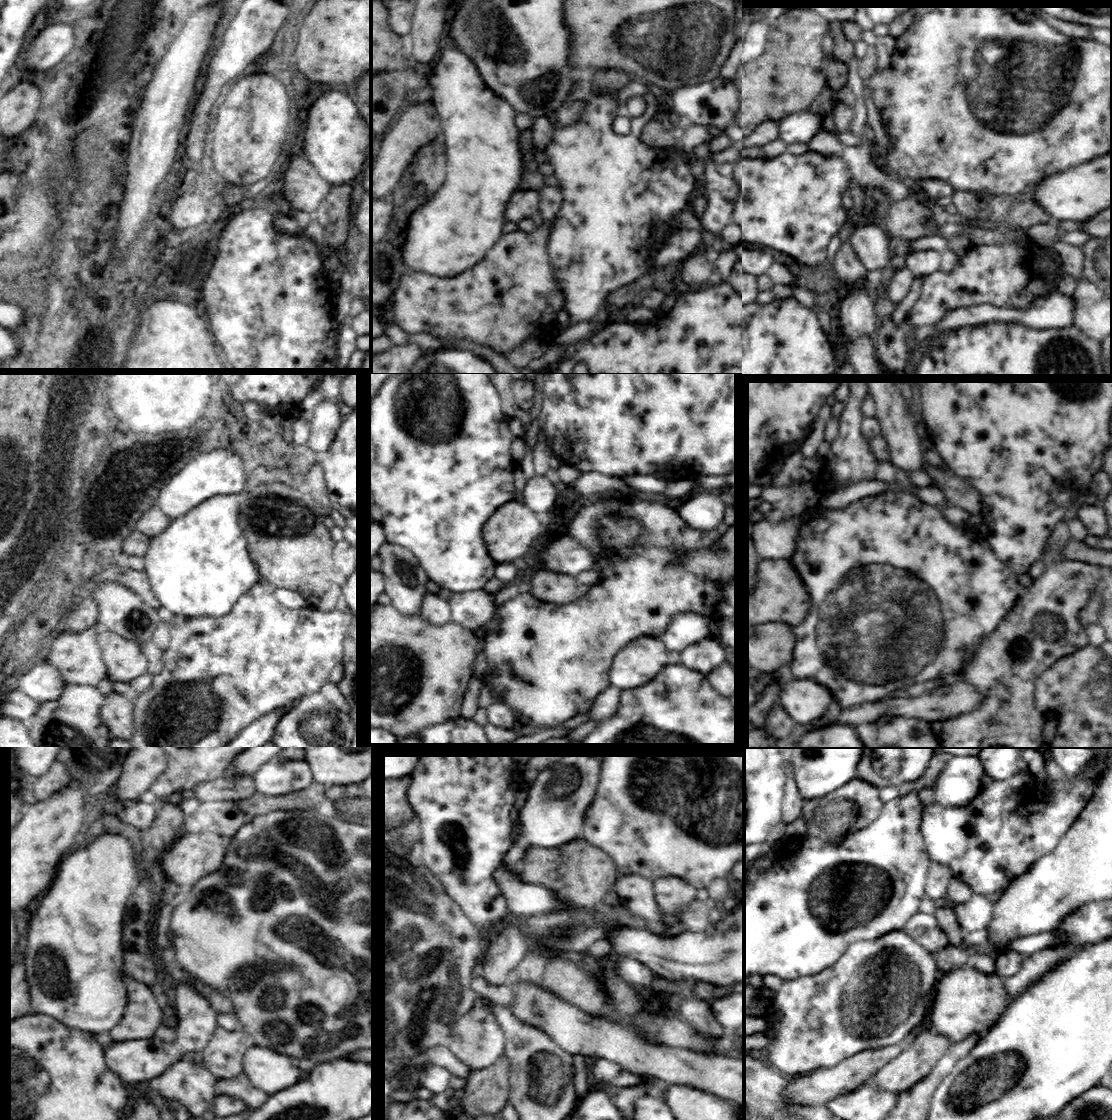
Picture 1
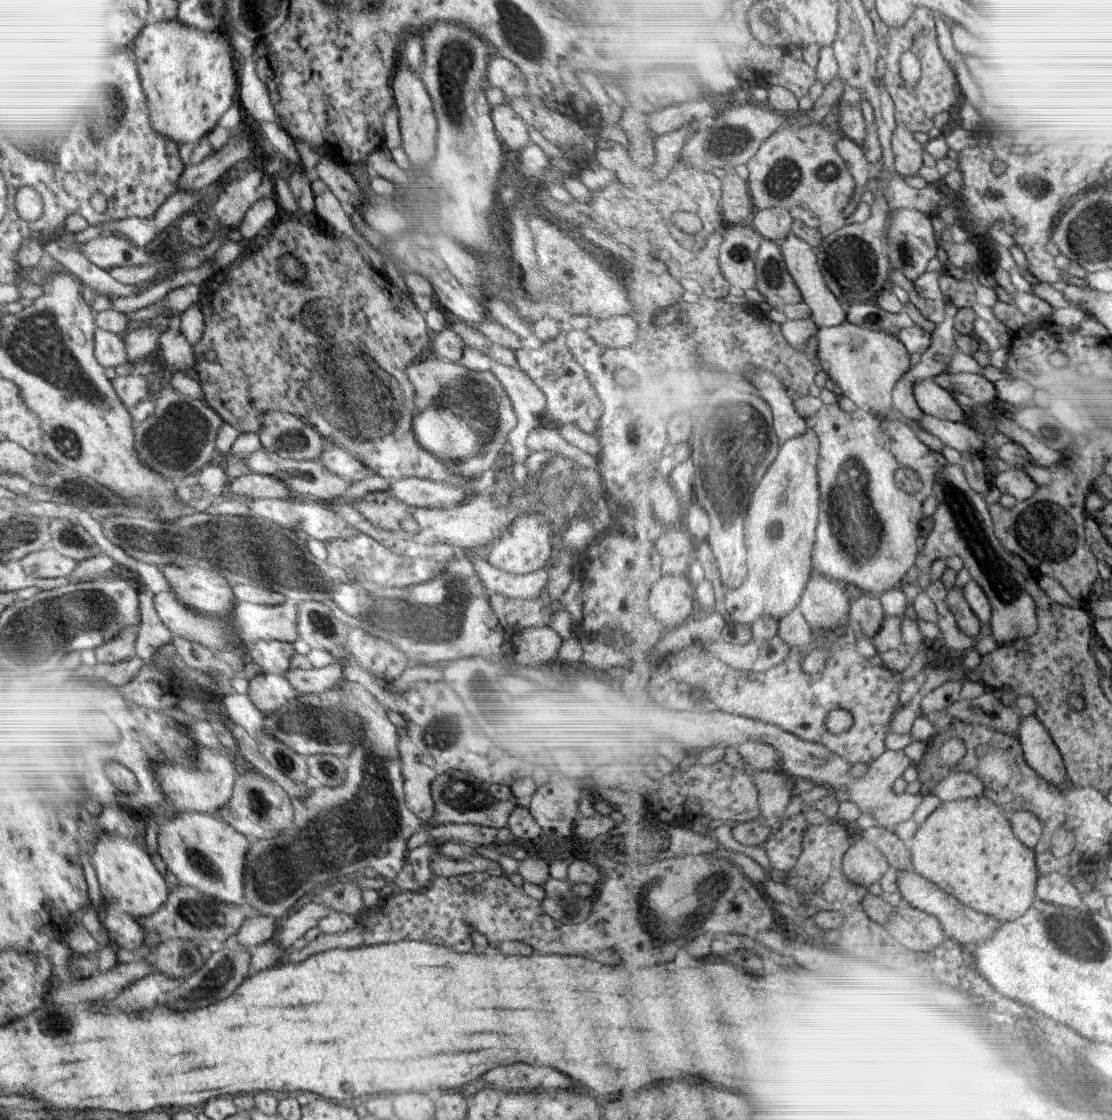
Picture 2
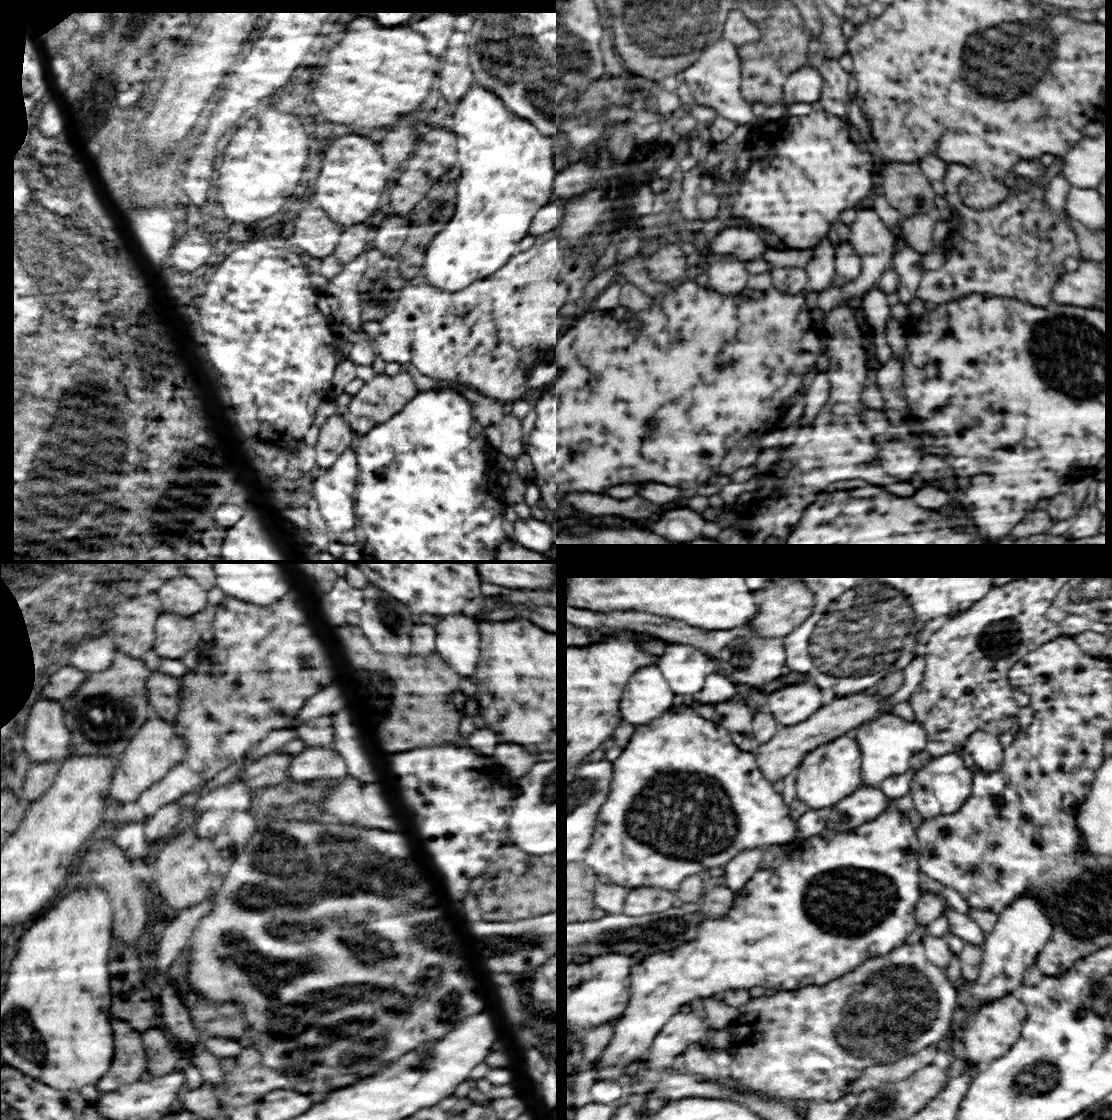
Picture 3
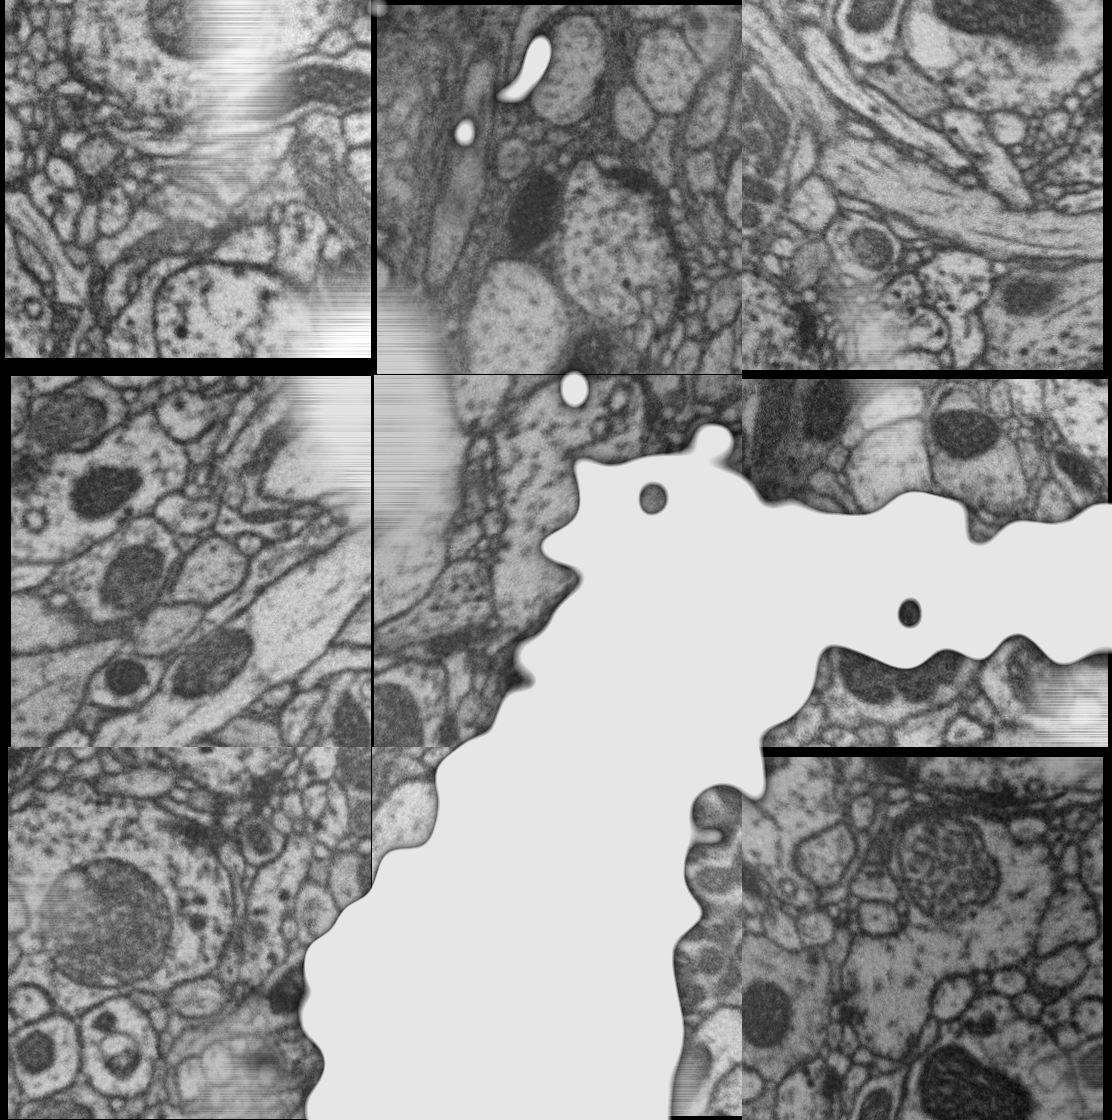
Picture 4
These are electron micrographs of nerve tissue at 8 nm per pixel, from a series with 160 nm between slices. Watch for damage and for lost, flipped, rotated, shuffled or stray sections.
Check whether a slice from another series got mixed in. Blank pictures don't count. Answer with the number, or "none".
2

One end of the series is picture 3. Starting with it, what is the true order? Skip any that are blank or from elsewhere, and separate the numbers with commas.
3, 1, 4

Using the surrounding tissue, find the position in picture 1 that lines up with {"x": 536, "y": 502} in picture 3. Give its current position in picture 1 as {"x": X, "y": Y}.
{"x": 550, "y": 471}

